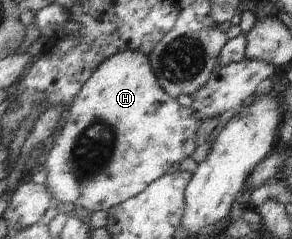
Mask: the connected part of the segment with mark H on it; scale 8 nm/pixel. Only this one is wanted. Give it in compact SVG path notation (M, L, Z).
M141 50L120 51L109 57L108 60L105 60L104 63L97 68L97 71L93 73L88 83L84 85L84 88L77 94L73 105L68 109L68 115L65 120L66 123L62 128L61 134L55 137L52 145L50 145L50 149L45 153L42 167L47 171L46 188L54 195L56 201L68 201L74 205L83 207L83 209L90 209L92 212L107 212L116 205L145 191L156 179L167 175L173 165L185 163L186 159L191 158L191 155L193 155L195 149L197 149L198 142L195 141L195 135L197 135L197 127L201 122L193 108L182 107L172 94L165 91L164 86L162 86L157 79L155 70L152 68L150 56L144 54Z

